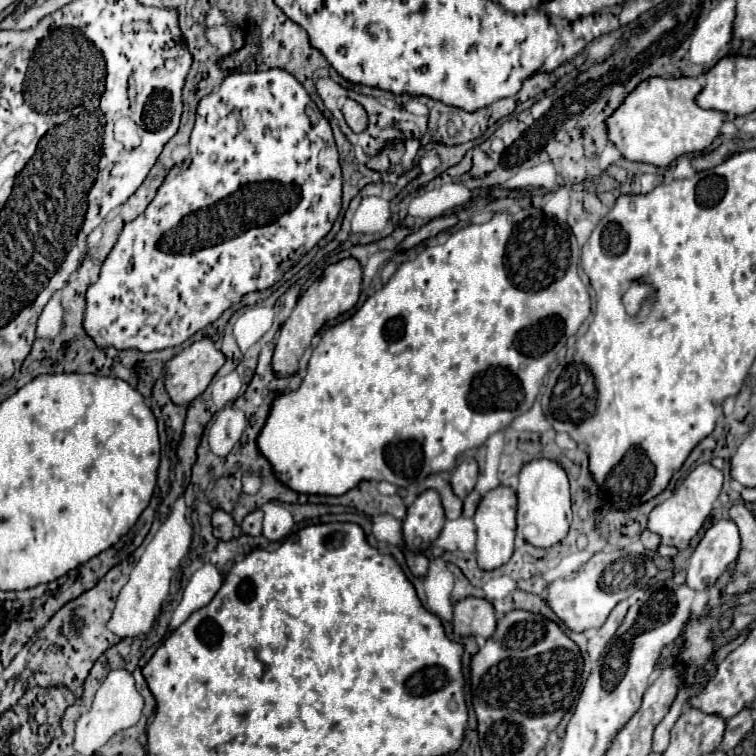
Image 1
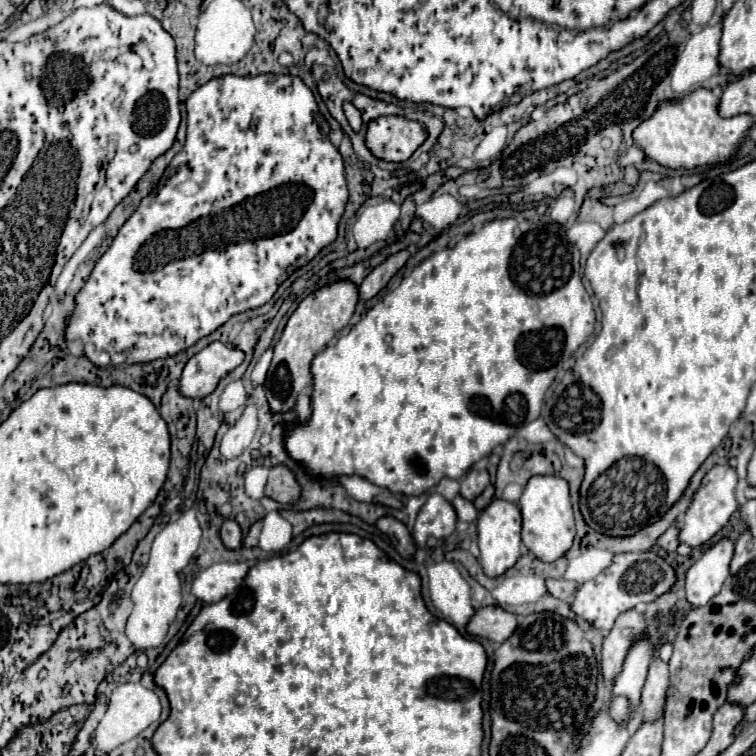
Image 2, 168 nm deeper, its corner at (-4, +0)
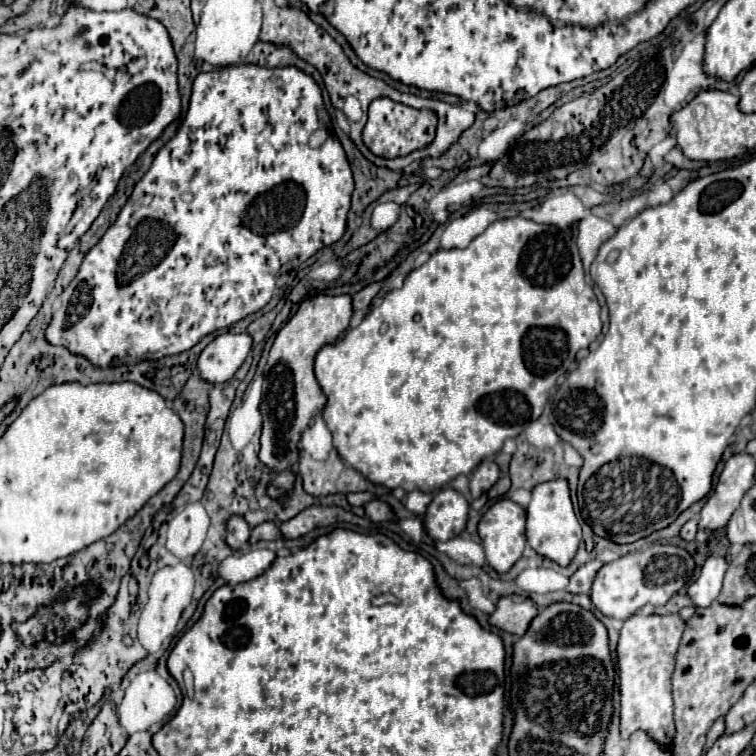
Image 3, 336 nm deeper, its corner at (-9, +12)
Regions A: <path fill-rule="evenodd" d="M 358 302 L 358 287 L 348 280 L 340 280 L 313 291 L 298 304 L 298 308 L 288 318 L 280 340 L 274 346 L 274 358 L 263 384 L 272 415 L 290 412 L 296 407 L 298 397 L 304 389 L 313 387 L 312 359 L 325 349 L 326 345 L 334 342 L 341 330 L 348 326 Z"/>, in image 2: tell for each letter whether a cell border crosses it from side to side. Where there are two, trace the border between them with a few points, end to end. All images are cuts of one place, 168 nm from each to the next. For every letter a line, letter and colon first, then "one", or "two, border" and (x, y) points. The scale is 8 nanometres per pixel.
A: one

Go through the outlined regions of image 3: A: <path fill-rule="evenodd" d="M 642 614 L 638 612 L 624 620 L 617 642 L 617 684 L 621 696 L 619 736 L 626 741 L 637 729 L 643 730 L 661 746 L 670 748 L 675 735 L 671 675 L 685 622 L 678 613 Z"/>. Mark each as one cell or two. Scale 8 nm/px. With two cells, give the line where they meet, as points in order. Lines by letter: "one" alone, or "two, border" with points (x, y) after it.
A: one

